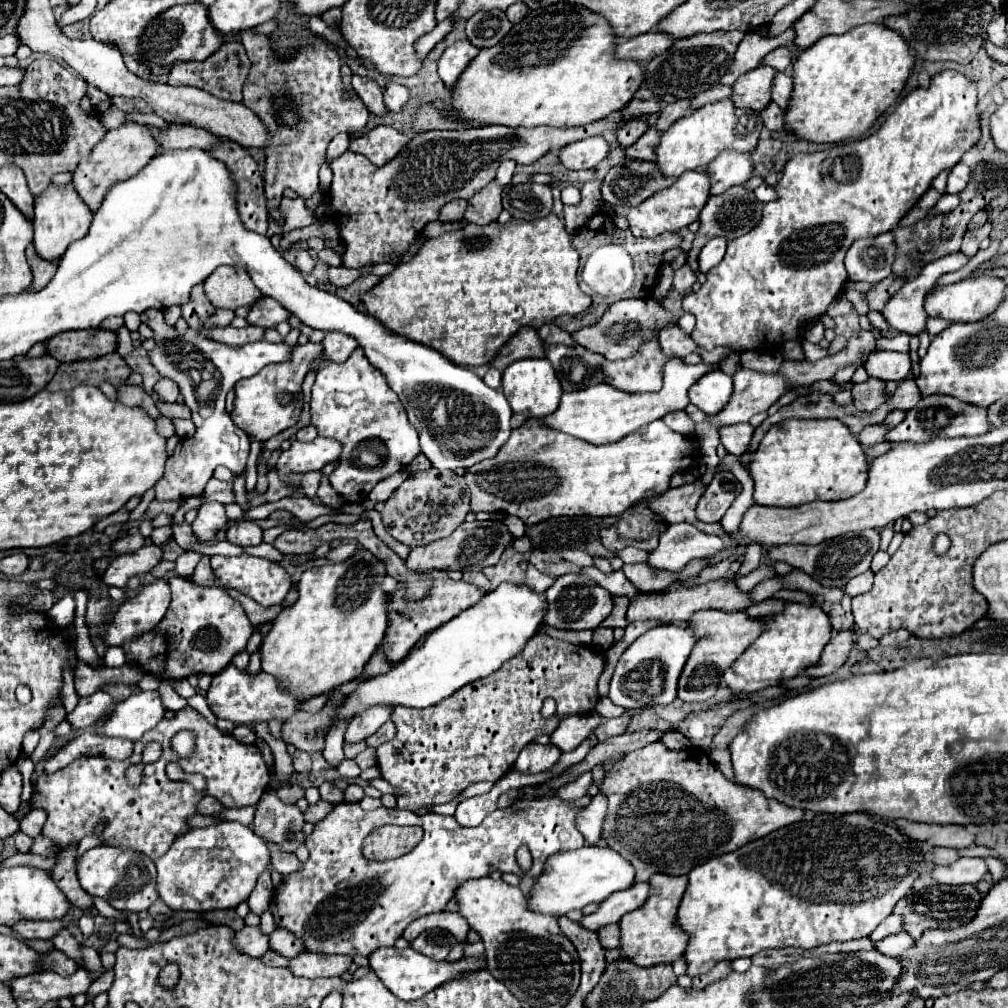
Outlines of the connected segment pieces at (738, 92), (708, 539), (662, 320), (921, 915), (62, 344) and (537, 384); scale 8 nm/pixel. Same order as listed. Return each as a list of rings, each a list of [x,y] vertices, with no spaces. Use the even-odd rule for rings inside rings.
[[[760,65],[748,73],[744,73],[736,83],[734,83],[734,105],[738,107],[748,107],[754,111],[762,111],[768,107],[772,101],[772,81],[778,75],[774,67]]]
[[[690,523],[668,525],[660,535],[660,545],[650,553],[648,565],[652,569],[680,571],[688,561],[698,557],[712,557],[726,545],[716,535],[706,535]]]
[[[624,299],[616,301],[608,307],[604,317],[588,329],[576,331],[572,337],[582,347],[590,347],[590,351],[602,353],[606,359],[628,359],[640,353],[640,341],[658,339],[658,333],[662,329],[668,329],[670,325],[676,325],[676,317],[672,311],[664,309],[660,303],[652,299]]]
[[[934,883],[934,885],[928,885],[924,889],[914,889],[908,897],[908,907],[904,911],[906,919],[908,919],[908,927],[906,929],[914,939],[918,939],[924,931],[928,929],[954,929],[954,927],[960,927],[960,925],[966,925],[974,919],[976,913],[970,913],[974,901],[976,901],[976,887],[974,885],[960,885],[960,887],[954,887],[954,885],[940,885],[940,883]]]
[[[86,329],[86,331],[64,331],[48,341],[48,353],[60,363],[82,361],[114,353],[118,347],[118,335],[110,329]]]
[[[518,359],[502,373],[502,393],[514,413],[522,413],[526,417],[548,417],[558,409],[562,387],[548,359]]]

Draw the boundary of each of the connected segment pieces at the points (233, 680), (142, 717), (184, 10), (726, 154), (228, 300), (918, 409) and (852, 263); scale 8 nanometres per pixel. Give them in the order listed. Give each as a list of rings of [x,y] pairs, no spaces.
[[[228,665],[224,671],[214,675],[212,685],[206,693],[206,699],[208,699],[210,709],[220,719],[234,721],[236,725],[254,725],[258,721],[270,721],[270,719],[280,719],[284,723],[294,713],[300,713],[302,705],[304,705],[304,699],[286,691],[280,685],[278,677],[264,673],[264,671],[252,675],[252,673],[246,673],[234,665]]]
[[[138,691],[108,715],[100,729],[106,737],[124,737],[130,741],[142,739],[146,731],[152,731],[164,719],[166,707],[162,705],[160,691]]]
[[[188,3],[188,5],[178,5],[172,7],[170,11],[164,11],[150,23],[146,29],[146,39],[142,43],[146,51],[146,59],[158,65],[172,65],[176,61],[186,61],[186,59],[206,59],[218,47],[224,43],[220,31],[214,31],[214,25],[208,19],[208,7],[202,3]]]
[[[722,151],[710,165],[708,175],[712,177],[712,195],[718,195],[734,185],[746,183],[754,173],[754,161],[750,153]]]
[[[222,265],[204,283],[204,291],[214,307],[252,307],[260,299],[258,287],[250,287],[250,277],[242,267]]]
[[[928,395],[918,401],[916,407],[912,407],[904,421],[890,429],[890,435],[886,435],[886,441],[892,443],[902,443],[902,441],[912,441],[912,443],[926,443],[932,441],[934,437],[962,437],[962,435],[986,435],[992,429],[988,421],[988,411],[986,407],[978,407],[966,401],[960,401],[952,395]]]
[[[892,233],[878,235],[874,239],[858,239],[846,253],[844,265],[850,281],[878,283],[890,275],[890,263],[894,259]]]

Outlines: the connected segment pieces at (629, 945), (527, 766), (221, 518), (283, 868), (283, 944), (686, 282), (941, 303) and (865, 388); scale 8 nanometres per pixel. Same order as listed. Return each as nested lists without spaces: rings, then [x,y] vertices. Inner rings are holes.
[[[654,875],[654,887],[650,889],[650,899],[646,901],[646,907],[627,913],[620,921],[619,949],[622,949],[622,955],[626,959],[632,959],[640,967],[646,967],[654,963],[674,963],[684,955],[690,935],[684,929],[680,929],[676,915],[686,885],[688,885],[688,877]]]
[[[528,743],[520,751],[514,767],[520,773],[542,773],[542,771],[554,767],[560,761],[560,757],[562,757],[562,751],[558,751],[558,747],[554,747],[552,743],[548,743],[548,745]]]
[[[218,501],[204,503],[198,511],[198,517],[192,523],[192,531],[200,541],[210,541],[216,537],[218,531],[222,531],[228,523],[224,505]]]
[[[268,843],[268,847],[270,847],[270,853],[272,853],[272,867],[274,867],[278,873],[290,875],[290,873],[294,873],[294,871],[300,871],[302,863],[296,859],[294,853],[284,853],[284,851],[280,851],[278,847],[274,847],[272,843]]]
[[[276,929],[272,931],[272,937],[270,937],[270,949],[282,953],[284,957],[294,957],[294,955],[300,955],[302,951],[306,951],[304,947],[304,941],[300,937],[296,937],[292,931],[288,929]]]
[[[684,265],[684,267],[680,267],[680,269],[674,273],[672,289],[678,291],[678,293],[688,293],[690,287],[692,287],[694,283],[696,283],[696,275],[694,275],[694,271],[692,271],[688,265]]]
[[[982,275],[982,279],[962,279],[958,283],[936,289],[926,297],[924,309],[930,317],[942,317],[950,323],[976,323],[992,315],[1004,301],[1006,283],[994,275]]]
[[[868,379],[852,387],[854,405],[858,411],[874,411],[886,399],[886,383],[882,379]]]

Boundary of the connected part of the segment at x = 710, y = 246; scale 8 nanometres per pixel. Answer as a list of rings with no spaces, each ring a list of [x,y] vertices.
[[[724,237],[710,239],[710,243],[706,243],[704,249],[698,255],[698,267],[700,267],[700,271],[704,273],[704,271],[712,269],[714,265],[718,265],[724,259],[724,253],[726,253],[726,239]]]

